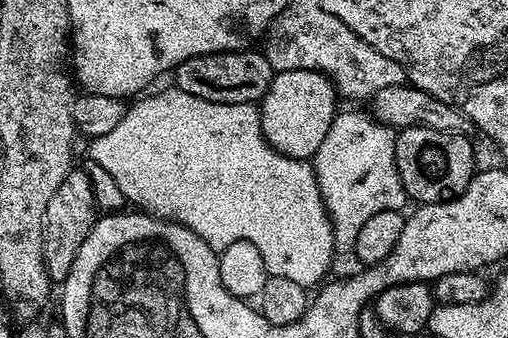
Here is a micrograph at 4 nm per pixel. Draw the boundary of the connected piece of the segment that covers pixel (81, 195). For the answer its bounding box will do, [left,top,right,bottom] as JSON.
[42,170,96,282]

